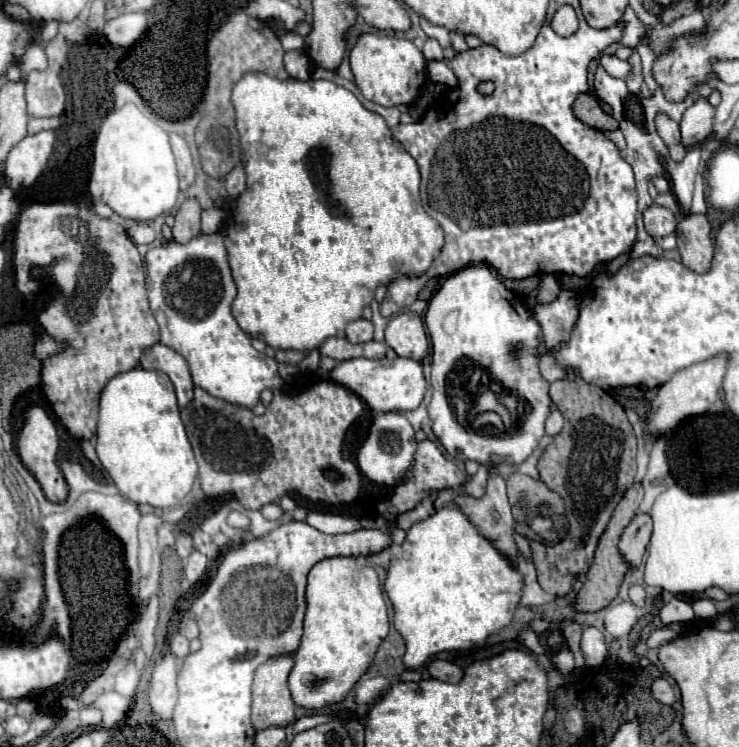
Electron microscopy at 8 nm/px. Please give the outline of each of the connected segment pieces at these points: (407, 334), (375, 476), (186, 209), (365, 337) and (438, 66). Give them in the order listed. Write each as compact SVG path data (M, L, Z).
M402 312L392 316L386 326L386 344L404 358L422 360L428 354L428 338L422 318L414 312Z
M400 412L380 414L380 416L374 418L374 422L370 426L370 434L368 434L364 446L357 453L356 461L358 468L372 482L394 486L410 470L416 446L418 446L418 442L416 442L415 432L412 430L410 422Z
M194 198L186 200L180 206L180 210L176 212L176 222L172 226L172 234L176 242L186 244L188 240L200 234L200 214L202 214L202 208Z
M354 320L346 326L346 338L350 342L368 342L372 340L372 334L374 334L374 324L372 320Z
M436 60L428 62L428 74L430 74L432 82L442 82L448 88L456 88L458 86L456 74L452 72L452 68L444 60L440 60L440 62L436 62Z

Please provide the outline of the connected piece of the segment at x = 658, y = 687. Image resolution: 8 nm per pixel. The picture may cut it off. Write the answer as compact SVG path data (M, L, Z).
M666 678L654 680L654 684L652 684L652 694L654 694L654 698L656 698L658 702L662 702L662 704L666 704L666 706L672 706L672 704L676 702L674 688L672 688L672 684L670 684Z

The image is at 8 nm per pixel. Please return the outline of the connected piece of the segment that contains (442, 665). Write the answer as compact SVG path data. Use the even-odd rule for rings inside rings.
M434 660L434 662L430 662L428 664L428 672L436 680L452 682L452 684L456 684L462 678L462 668L452 664L452 662L446 662L446 660Z

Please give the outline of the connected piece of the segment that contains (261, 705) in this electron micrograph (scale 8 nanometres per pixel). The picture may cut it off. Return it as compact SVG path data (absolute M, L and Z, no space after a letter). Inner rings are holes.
M288 652L288 654L278 654L278 656L272 656L268 662L260 664L258 670L256 670L256 676L254 676L254 686L252 686L252 696L254 696L254 702L252 702L252 724L256 730L262 730L262 728L268 728L268 726L286 726L290 724L292 720L296 720L296 704L290 696L290 690L288 690L288 674L294 666L294 654Z

